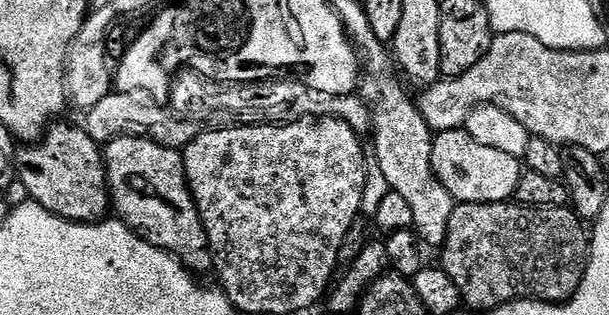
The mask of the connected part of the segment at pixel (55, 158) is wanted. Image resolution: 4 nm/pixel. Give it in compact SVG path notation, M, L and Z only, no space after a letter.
M56 122L42 139L24 146L18 152L19 179L23 182L24 189L31 194L28 195L30 202L40 203L45 210L57 217L68 219L71 223L98 223L106 220L112 201L107 182L104 148L96 143L93 137L89 137L89 133L82 126L70 127L63 122Z

